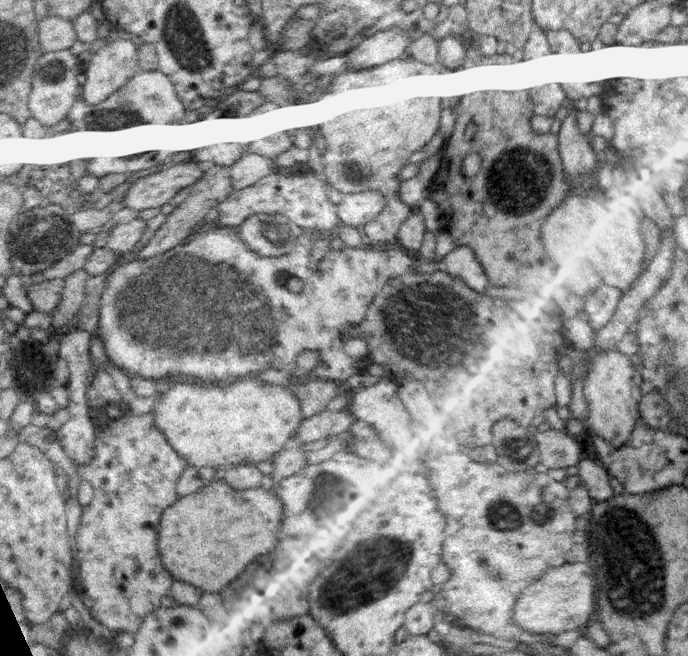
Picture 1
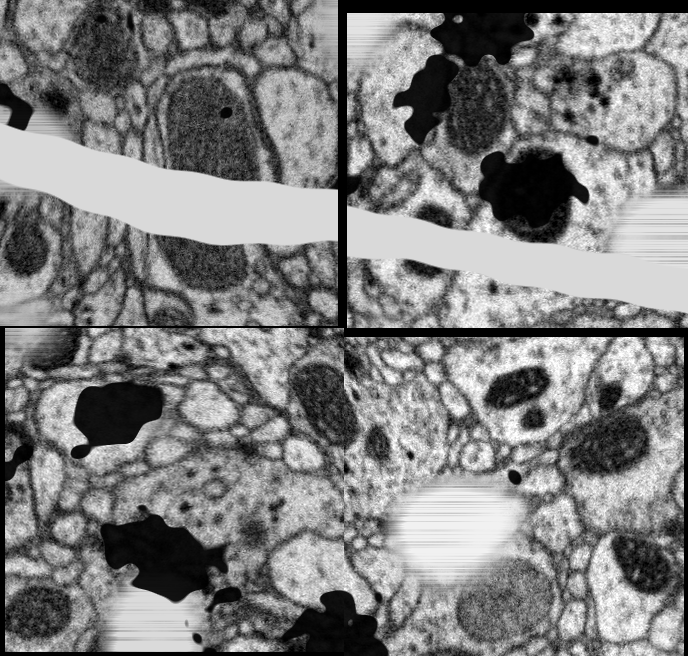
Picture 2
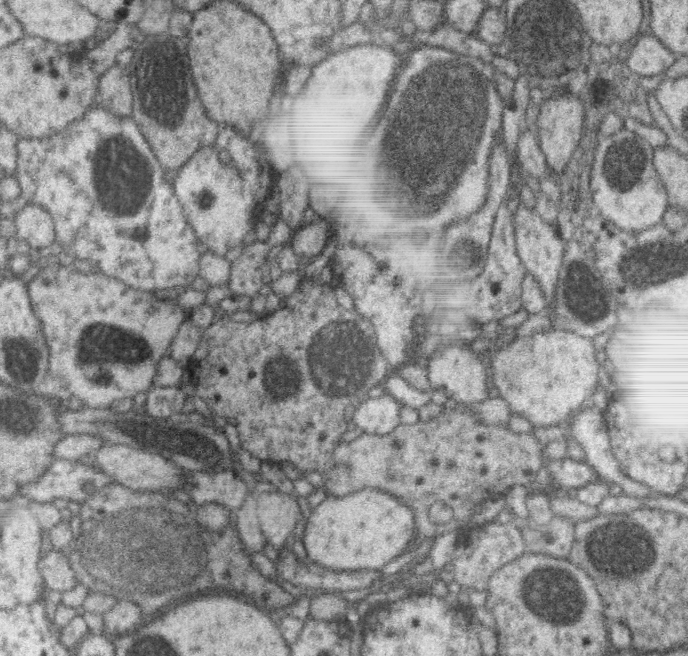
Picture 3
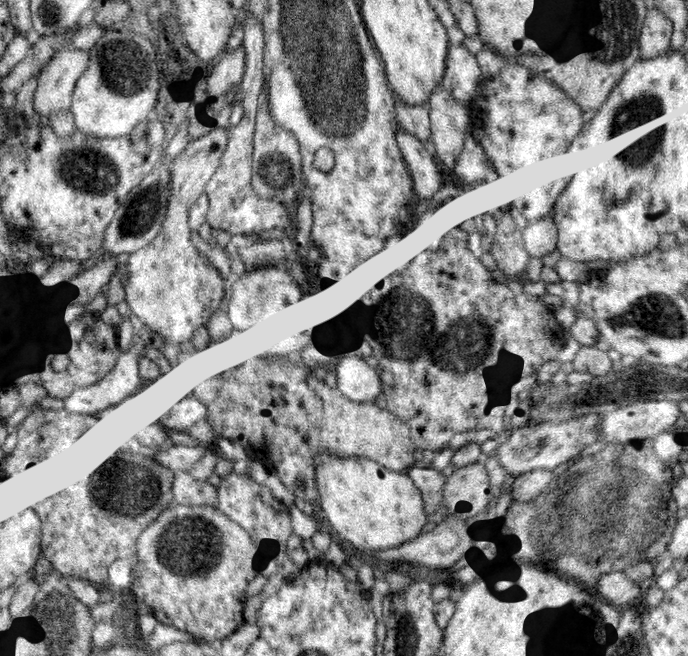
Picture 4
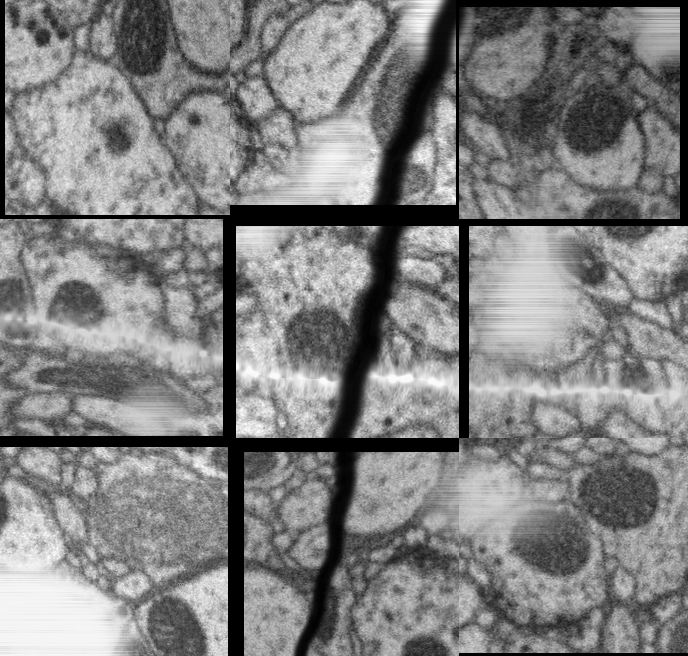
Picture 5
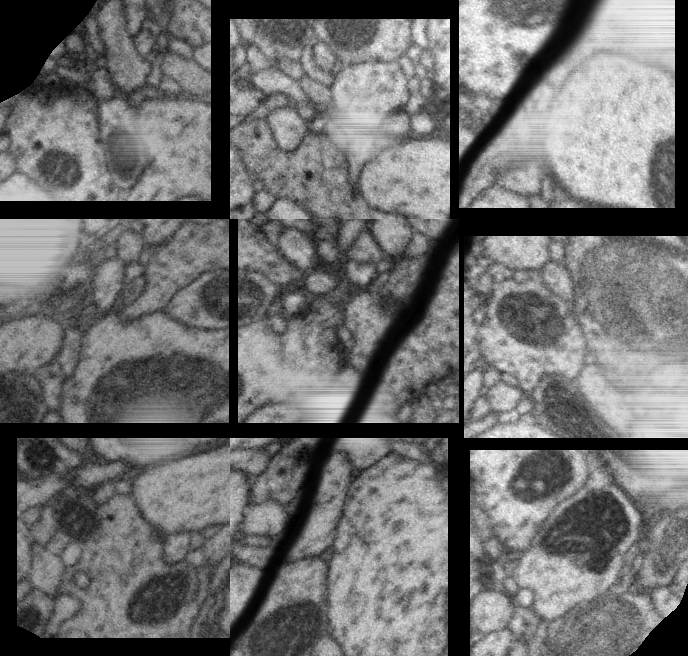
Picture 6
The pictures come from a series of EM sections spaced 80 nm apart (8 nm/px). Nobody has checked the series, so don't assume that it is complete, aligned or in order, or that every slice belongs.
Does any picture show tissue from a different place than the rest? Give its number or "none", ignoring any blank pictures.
none

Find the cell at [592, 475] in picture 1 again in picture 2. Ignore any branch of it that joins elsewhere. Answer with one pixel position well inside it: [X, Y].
[540, 481]

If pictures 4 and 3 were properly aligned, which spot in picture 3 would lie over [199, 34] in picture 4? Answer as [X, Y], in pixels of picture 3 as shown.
[568, 130]

